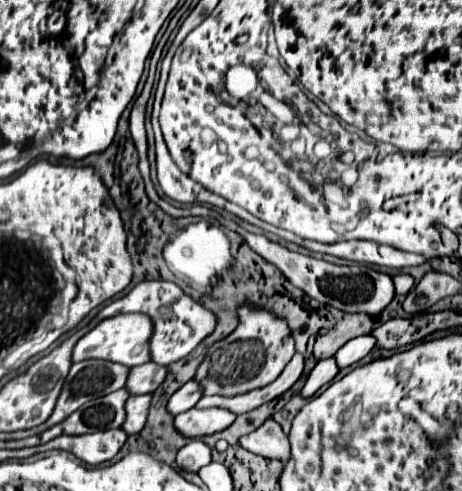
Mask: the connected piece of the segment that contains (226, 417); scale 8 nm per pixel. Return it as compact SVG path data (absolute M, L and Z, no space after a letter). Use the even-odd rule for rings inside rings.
M208 408L208 410L186 410L174 418L176 432L184 438L204 438L216 432L222 432L228 424L232 424L236 416L222 408Z

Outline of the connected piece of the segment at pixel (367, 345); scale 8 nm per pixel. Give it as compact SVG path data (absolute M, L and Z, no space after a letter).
M358 336L358 338L352 338L350 342L346 342L346 344L334 354L338 368L348 368L348 366L352 366L354 362L362 360L362 358L374 348L374 342L376 342L376 340L374 340L372 336Z

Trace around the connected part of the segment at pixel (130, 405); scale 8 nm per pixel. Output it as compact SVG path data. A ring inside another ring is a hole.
M150 394L144 396L130 396L126 402L126 420L122 430L126 434L138 434L144 428L148 406L150 406Z

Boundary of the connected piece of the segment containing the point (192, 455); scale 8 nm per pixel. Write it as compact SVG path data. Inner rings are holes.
M190 440L184 448L176 454L176 466L186 472L198 472L202 466L210 464L212 450L202 440Z

